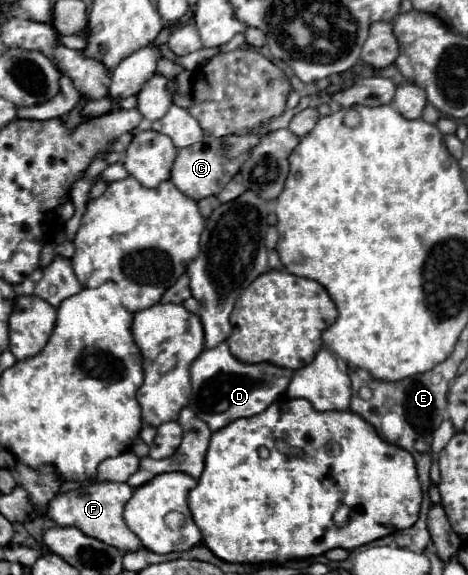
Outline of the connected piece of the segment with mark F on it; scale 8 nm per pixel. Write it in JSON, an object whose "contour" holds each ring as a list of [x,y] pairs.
{"contour":[[[101,481],[83,485],[75,491],[59,493],[49,501],[49,507],[45,515],[57,525],[57,527],[77,527],[85,531],[85,535],[93,535],[95,539],[101,539],[103,543],[109,543],[117,547],[119,551],[137,551],[141,547],[139,537],[127,527],[123,521],[123,507],[131,499],[133,489],[127,483],[113,483],[113,481]]]}

